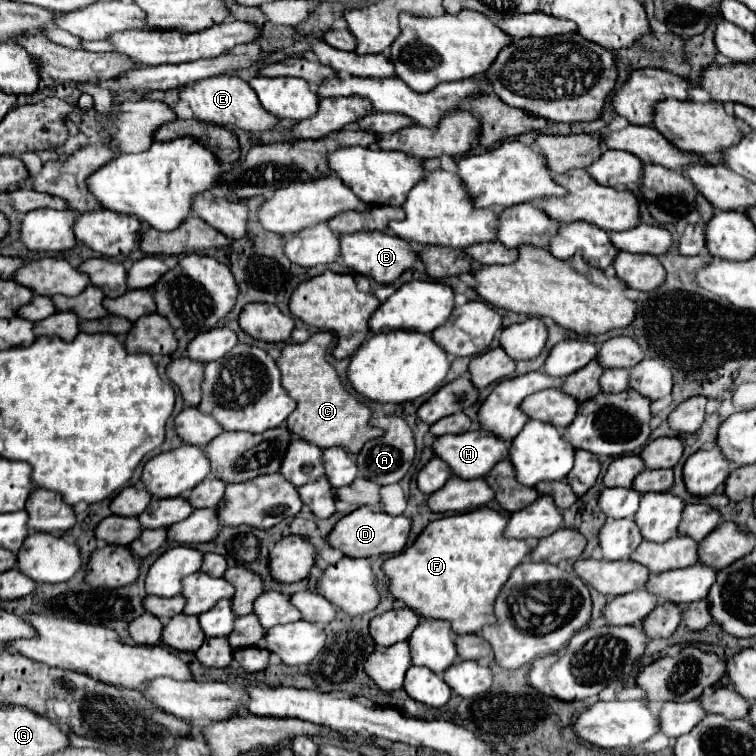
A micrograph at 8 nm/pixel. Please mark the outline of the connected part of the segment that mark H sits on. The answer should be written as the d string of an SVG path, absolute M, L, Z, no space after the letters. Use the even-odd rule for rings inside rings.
M486 430L444 434L434 440L432 452L442 458L458 478L484 478L508 454L508 444Z

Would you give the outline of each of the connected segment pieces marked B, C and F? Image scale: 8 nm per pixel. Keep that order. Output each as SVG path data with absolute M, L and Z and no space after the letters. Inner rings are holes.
M356 232L356 234L340 236L340 242L342 242L342 260L348 266L356 268L358 274L372 278L378 284L392 284L406 270L412 270L414 264L420 260L418 252L412 250L412 246L406 240L390 232Z
M314 332L306 342L288 342L282 348L282 356L276 360L276 366L282 374L282 388L296 400L296 410L288 416L286 424L292 434L322 450L342 446L348 448L350 454L356 454L366 440L382 436L382 432L368 424L370 410L340 384L336 370L326 362L330 342L330 332Z
M478 508L430 522L412 546L384 560L382 572L388 576L388 592L422 618L448 620L454 634L478 634L484 624L492 624L492 600L496 600L496 592L500 592L512 568L530 556L534 546L532 540L504 538L504 528L506 518L490 508Z

